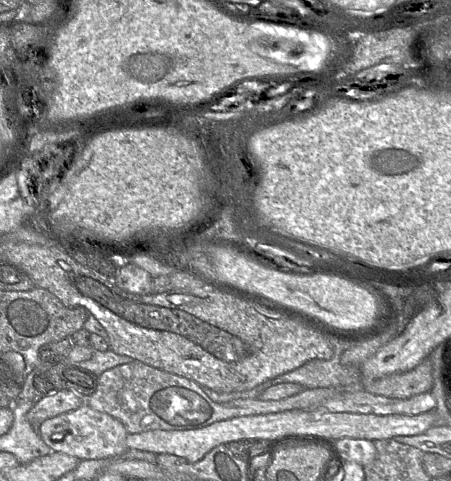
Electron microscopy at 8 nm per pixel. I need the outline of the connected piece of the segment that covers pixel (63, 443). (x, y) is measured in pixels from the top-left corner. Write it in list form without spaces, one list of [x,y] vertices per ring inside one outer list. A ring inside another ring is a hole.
[[[86,400],[77,409],[46,419],[39,427],[43,441],[55,452],[62,452],[79,460],[118,457],[128,448],[128,431],[124,424],[108,413],[93,409]]]

